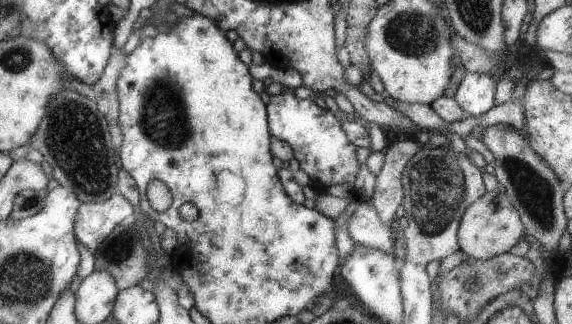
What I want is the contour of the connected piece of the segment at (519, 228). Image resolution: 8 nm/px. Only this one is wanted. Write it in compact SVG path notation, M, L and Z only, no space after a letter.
M498 188L486 191L474 201L463 213L458 227L458 244L460 251L469 258L486 260L490 257L509 252L525 237L523 222L516 207L509 201L506 193Z

